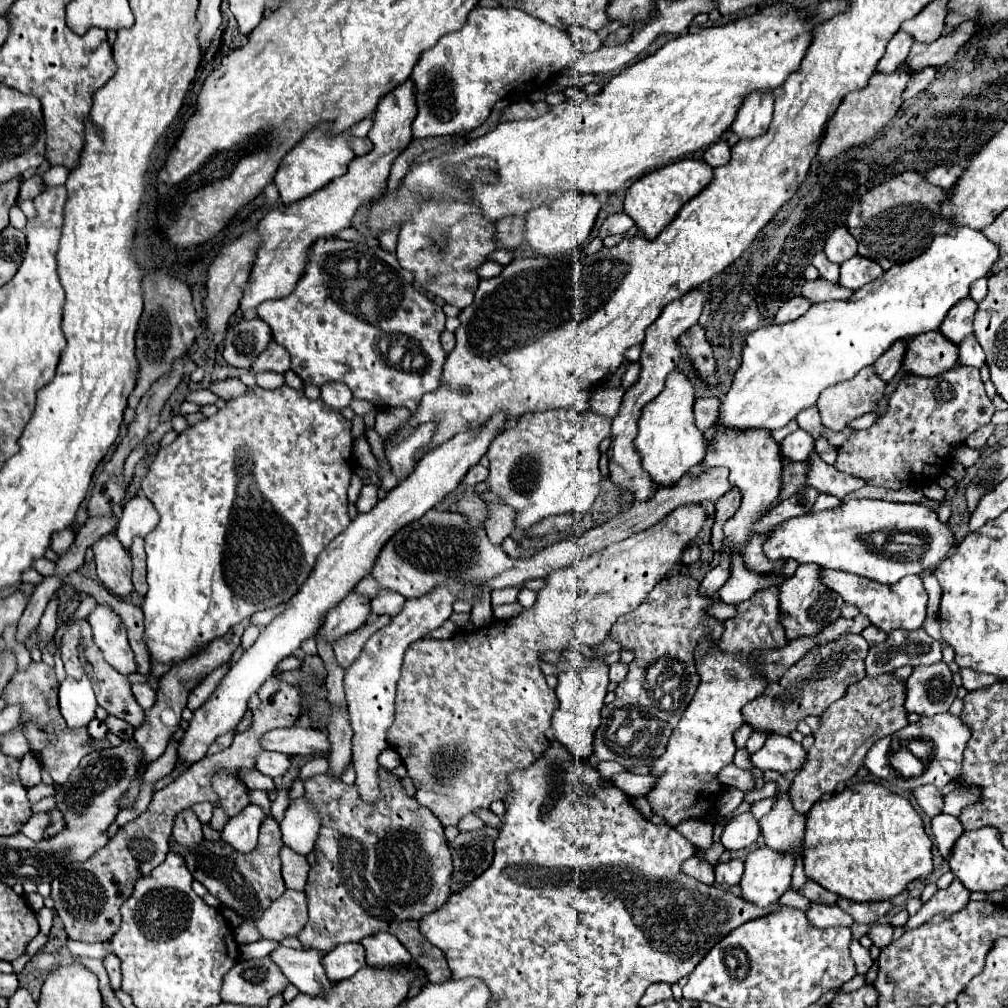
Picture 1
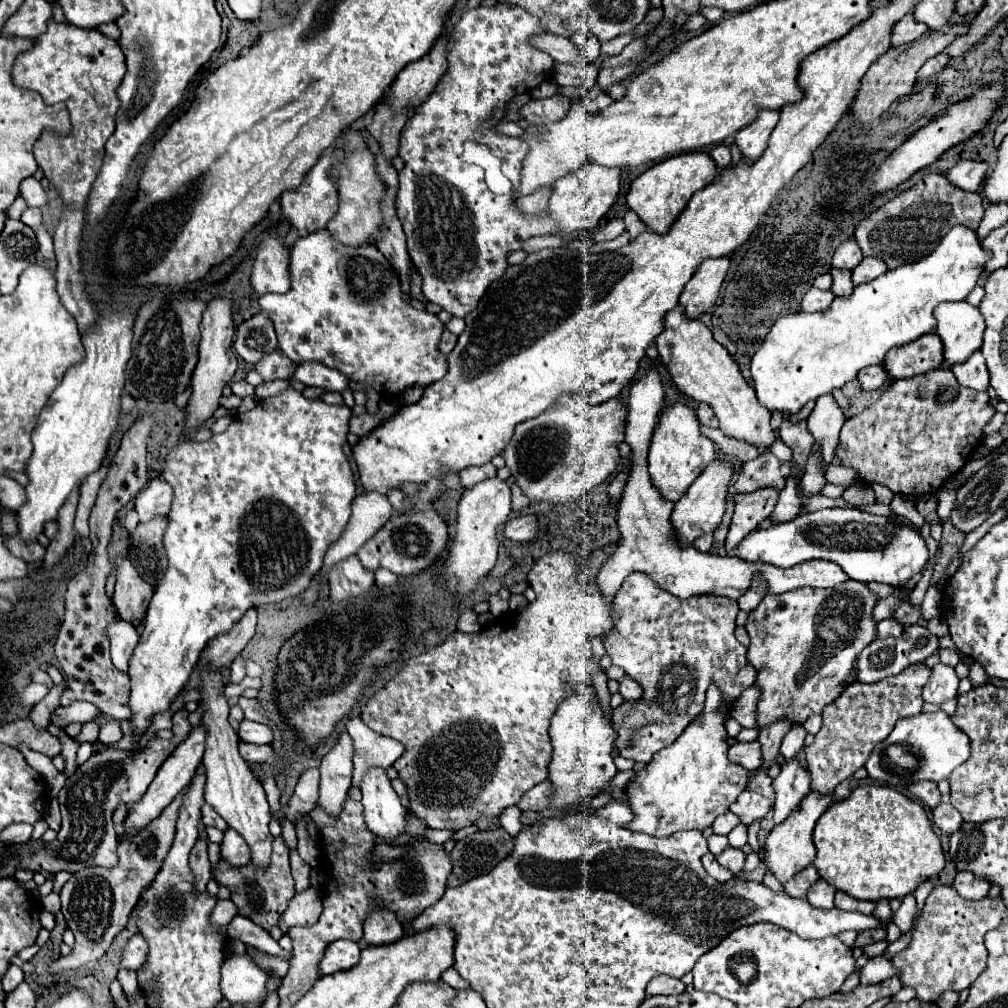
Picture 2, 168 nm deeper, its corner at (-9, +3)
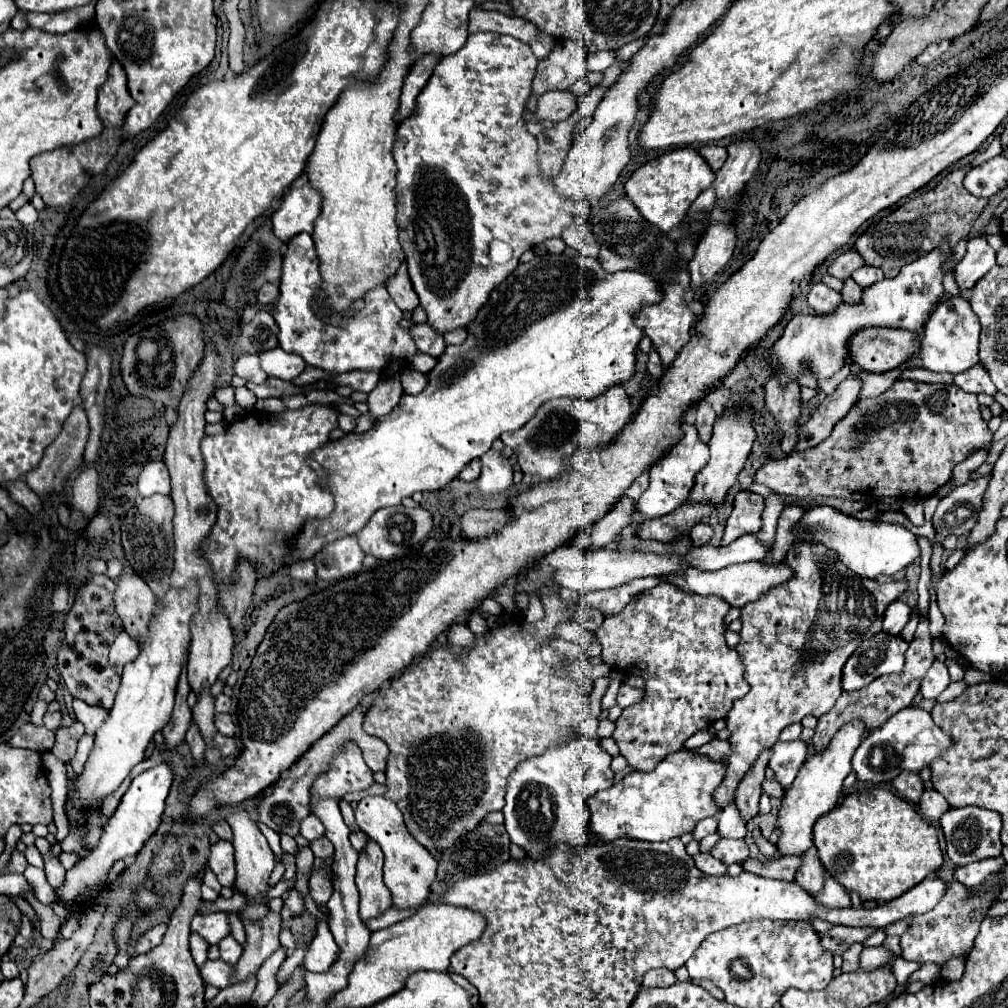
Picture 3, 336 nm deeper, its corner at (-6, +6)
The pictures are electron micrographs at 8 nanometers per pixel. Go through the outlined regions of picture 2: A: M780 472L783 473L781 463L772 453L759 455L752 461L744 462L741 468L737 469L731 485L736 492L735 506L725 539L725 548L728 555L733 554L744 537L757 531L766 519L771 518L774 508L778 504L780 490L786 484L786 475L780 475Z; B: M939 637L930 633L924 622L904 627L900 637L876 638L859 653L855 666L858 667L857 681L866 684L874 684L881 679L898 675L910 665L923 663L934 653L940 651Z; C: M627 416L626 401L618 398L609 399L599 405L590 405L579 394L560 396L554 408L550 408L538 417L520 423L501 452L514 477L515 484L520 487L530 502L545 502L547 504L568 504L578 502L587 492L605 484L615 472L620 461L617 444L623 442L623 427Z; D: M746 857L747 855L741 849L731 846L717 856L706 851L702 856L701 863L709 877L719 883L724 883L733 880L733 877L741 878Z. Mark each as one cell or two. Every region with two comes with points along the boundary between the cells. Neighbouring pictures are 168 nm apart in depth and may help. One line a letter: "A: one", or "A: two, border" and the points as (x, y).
A: two, border (779, 490), (770, 485), (761, 486), (751, 492), (736, 493)
B: one
C: one
D: two, border (716, 856), (715, 858), (734, 876)

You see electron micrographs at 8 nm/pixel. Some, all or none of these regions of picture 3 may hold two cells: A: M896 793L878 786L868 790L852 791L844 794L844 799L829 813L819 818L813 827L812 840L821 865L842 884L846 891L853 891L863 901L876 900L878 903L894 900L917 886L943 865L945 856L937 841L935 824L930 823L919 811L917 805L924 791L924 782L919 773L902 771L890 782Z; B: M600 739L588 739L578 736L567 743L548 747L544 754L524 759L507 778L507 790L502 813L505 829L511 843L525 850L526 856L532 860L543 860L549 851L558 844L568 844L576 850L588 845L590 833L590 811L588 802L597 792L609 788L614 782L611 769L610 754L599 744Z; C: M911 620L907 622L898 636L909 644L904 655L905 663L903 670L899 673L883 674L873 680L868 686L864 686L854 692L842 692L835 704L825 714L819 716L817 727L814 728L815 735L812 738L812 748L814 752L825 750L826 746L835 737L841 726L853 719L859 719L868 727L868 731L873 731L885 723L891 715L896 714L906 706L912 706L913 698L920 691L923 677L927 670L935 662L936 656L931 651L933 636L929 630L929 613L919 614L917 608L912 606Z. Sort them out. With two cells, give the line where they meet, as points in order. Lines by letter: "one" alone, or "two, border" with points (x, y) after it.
A: two, border (896, 793), (906, 799), (916, 806)
B: one
C: two, border (918, 613), (914, 635), (908, 643)

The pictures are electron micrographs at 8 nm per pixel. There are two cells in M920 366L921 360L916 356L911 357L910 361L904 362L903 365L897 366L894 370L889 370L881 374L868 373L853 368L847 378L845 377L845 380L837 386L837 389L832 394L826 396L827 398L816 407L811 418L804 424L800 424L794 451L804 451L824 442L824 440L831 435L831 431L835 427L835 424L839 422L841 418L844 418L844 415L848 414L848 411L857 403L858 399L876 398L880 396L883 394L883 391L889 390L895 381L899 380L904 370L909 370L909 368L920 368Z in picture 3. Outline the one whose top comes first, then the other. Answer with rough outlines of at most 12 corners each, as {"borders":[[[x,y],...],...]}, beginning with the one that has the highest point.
{"borders":[[[921,360],[910,361],[881,374],[860,371],[858,399],[876,398],[889,390],[901,373],[920,368]],[[853,368],[800,424],[794,451],[815,447],[858,401]]]}

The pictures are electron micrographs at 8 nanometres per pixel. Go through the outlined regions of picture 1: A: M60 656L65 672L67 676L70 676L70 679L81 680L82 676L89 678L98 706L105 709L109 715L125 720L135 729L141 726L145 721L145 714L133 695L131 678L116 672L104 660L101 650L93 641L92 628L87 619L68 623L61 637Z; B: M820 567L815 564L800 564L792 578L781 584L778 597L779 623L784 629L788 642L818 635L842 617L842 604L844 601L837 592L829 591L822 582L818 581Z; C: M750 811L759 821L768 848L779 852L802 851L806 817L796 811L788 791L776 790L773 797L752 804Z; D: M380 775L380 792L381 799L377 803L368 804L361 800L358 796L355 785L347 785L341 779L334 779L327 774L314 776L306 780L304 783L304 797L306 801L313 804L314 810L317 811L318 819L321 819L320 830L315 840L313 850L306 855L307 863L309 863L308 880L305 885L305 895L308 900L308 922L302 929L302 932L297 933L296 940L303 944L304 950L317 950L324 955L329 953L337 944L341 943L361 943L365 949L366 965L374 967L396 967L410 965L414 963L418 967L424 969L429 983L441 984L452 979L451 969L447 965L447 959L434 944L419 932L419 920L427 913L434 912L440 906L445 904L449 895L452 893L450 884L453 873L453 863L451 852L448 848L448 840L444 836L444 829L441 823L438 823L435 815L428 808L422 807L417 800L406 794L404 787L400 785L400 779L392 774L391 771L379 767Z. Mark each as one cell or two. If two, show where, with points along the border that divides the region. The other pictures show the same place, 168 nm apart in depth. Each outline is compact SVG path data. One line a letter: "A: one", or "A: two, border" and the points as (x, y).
A: one
B: one
C: two, border (774, 795), (772, 806), (759, 821)
D: two, border (360, 942), (364, 937), (376, 931), (387, 931), (402, 945), (412, 962)

